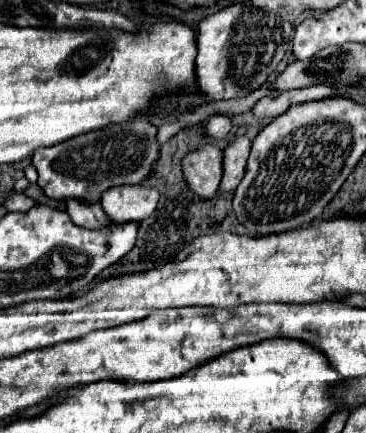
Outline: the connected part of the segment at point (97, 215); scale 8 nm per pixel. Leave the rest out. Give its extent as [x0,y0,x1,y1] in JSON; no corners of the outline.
[67,201,115,229]

